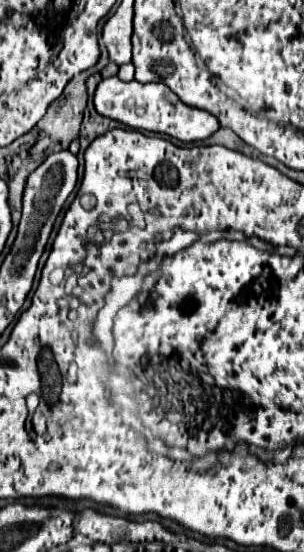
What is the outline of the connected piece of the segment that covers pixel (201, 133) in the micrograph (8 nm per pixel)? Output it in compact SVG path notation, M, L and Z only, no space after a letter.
M118 76L104 78L96 88L94 106L102 116L118 120L134 130L160 132L160 134L166 134L166 136L176 138L180 142L204 140L220 128L218 120L210 112L186 106L166 84L160 84L160 82L142 84L136 80L122 82Z

